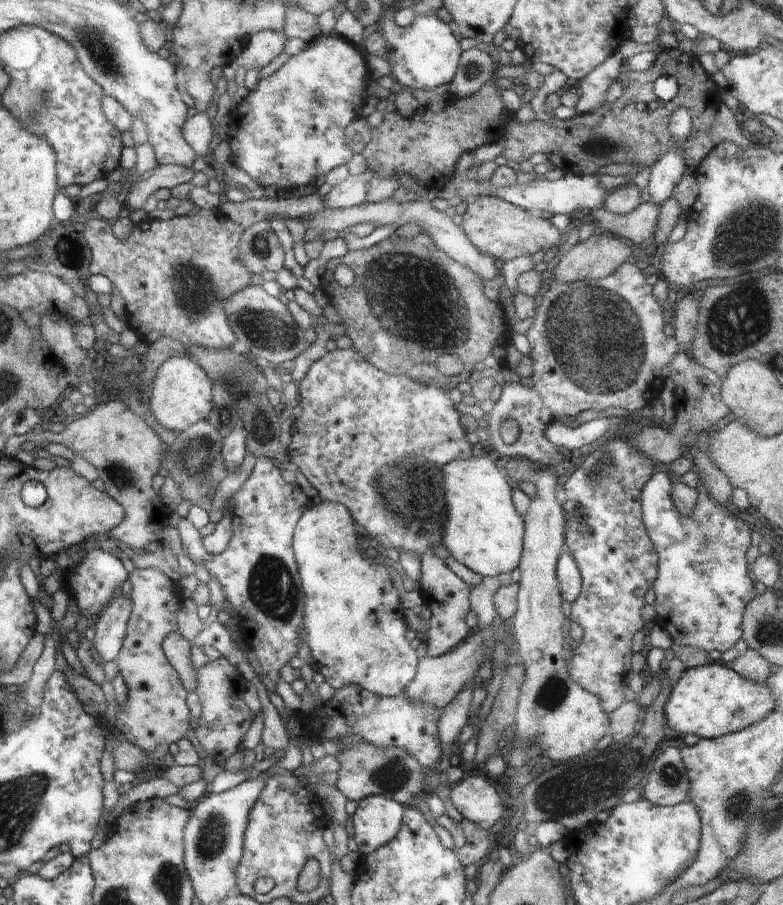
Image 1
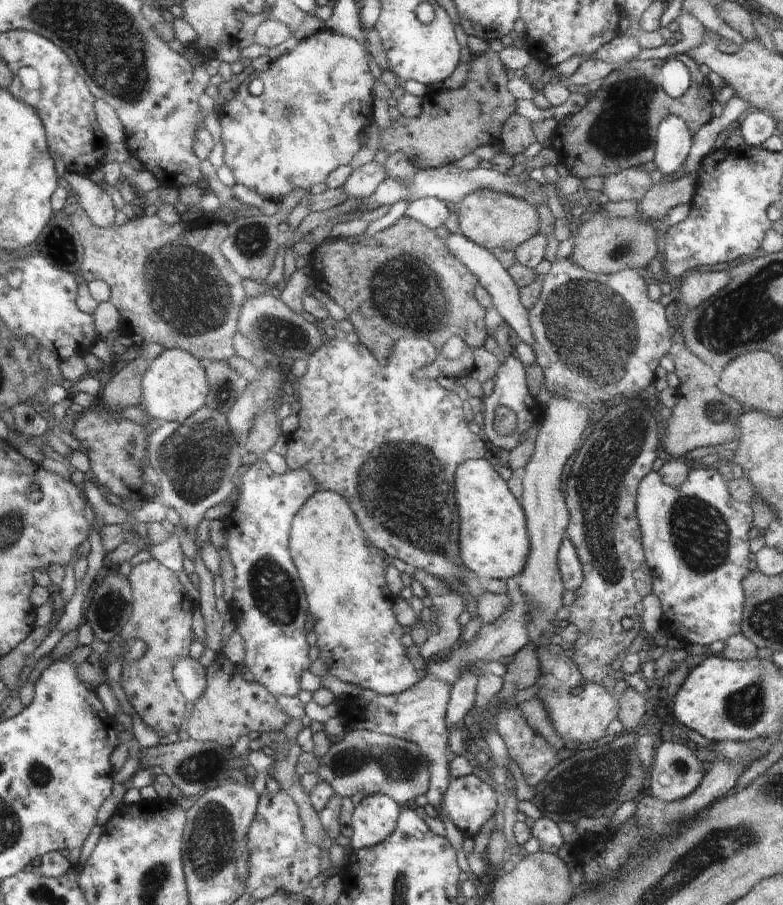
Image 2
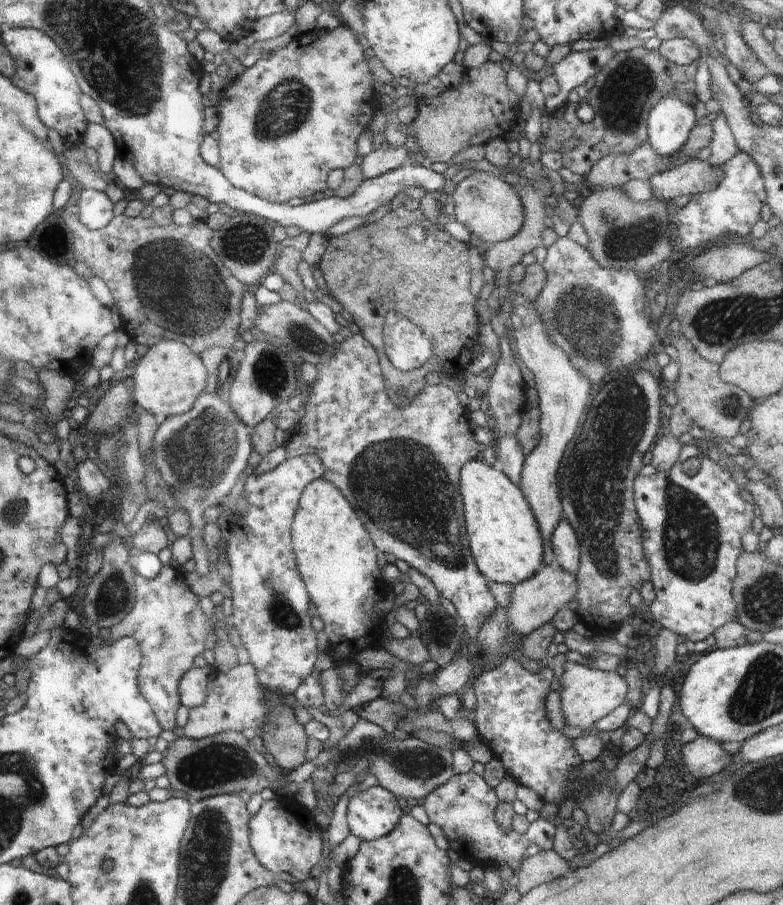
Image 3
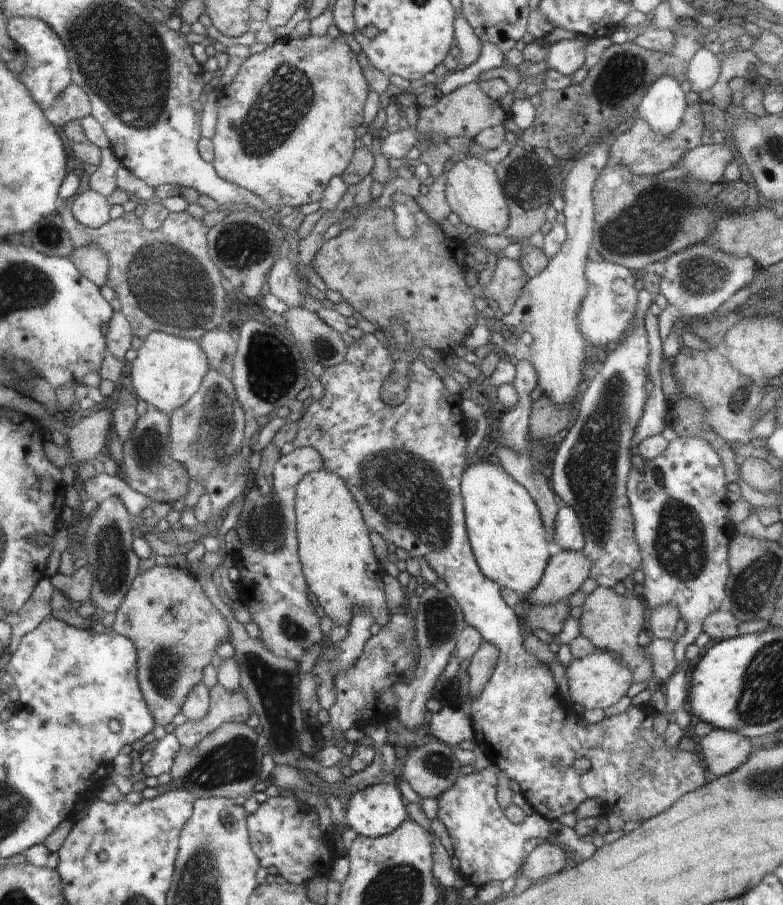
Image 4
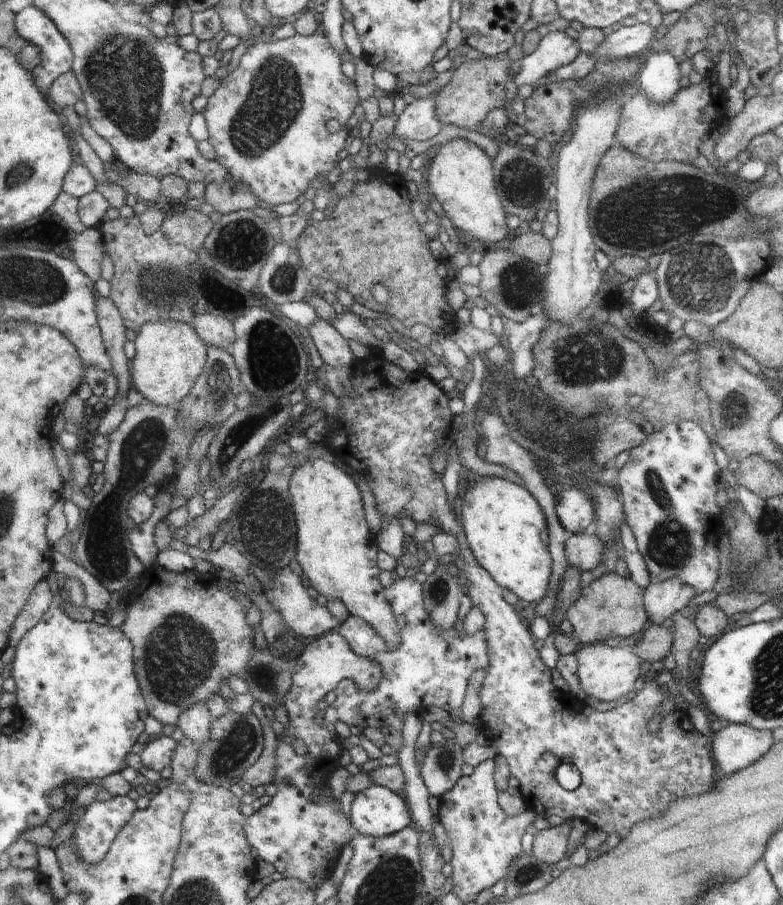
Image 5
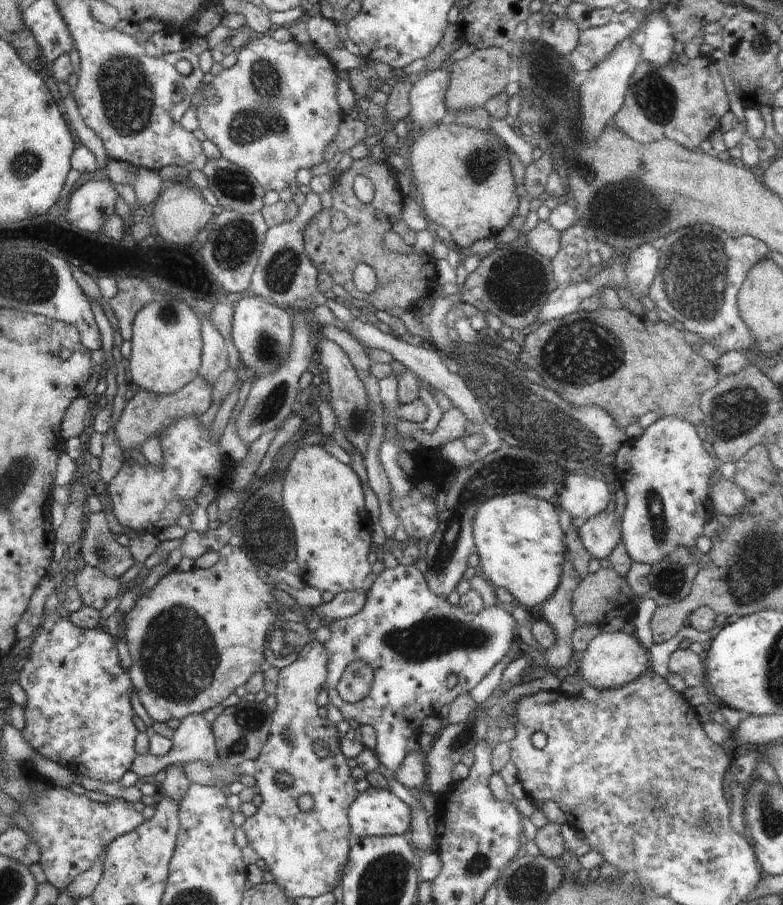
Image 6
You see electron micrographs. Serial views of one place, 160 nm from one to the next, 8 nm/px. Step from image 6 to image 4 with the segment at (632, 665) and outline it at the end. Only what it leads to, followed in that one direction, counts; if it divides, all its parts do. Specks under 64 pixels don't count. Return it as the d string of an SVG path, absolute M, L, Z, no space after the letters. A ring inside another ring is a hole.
M607 651L596 652L583 659L573 658L565 668L571 706L594 710L616 704L628 692L633 679L631 670L623 662L620 664L618 661L611 652Z

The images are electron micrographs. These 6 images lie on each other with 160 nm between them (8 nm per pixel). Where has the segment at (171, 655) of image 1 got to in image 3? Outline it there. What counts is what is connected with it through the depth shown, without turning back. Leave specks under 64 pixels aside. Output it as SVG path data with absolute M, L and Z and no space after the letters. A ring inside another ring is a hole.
M210 667L190 668L180 680L180 697L182 704L188 708L202 706L207 697L207 684L212 674Z

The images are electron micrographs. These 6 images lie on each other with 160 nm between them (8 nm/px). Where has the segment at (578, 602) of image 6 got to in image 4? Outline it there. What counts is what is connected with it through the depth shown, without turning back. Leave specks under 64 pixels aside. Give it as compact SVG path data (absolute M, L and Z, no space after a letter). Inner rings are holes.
M598 586L586 597L583 614L580 620L581 635L601 651L617 653L621 660L633 673L634 682L644 682L653 677L652 664L644 654L643 648L638 645L638 635L644 629L644 604L643 598L636 597L628 591L625 597L618 596L614 589Z

